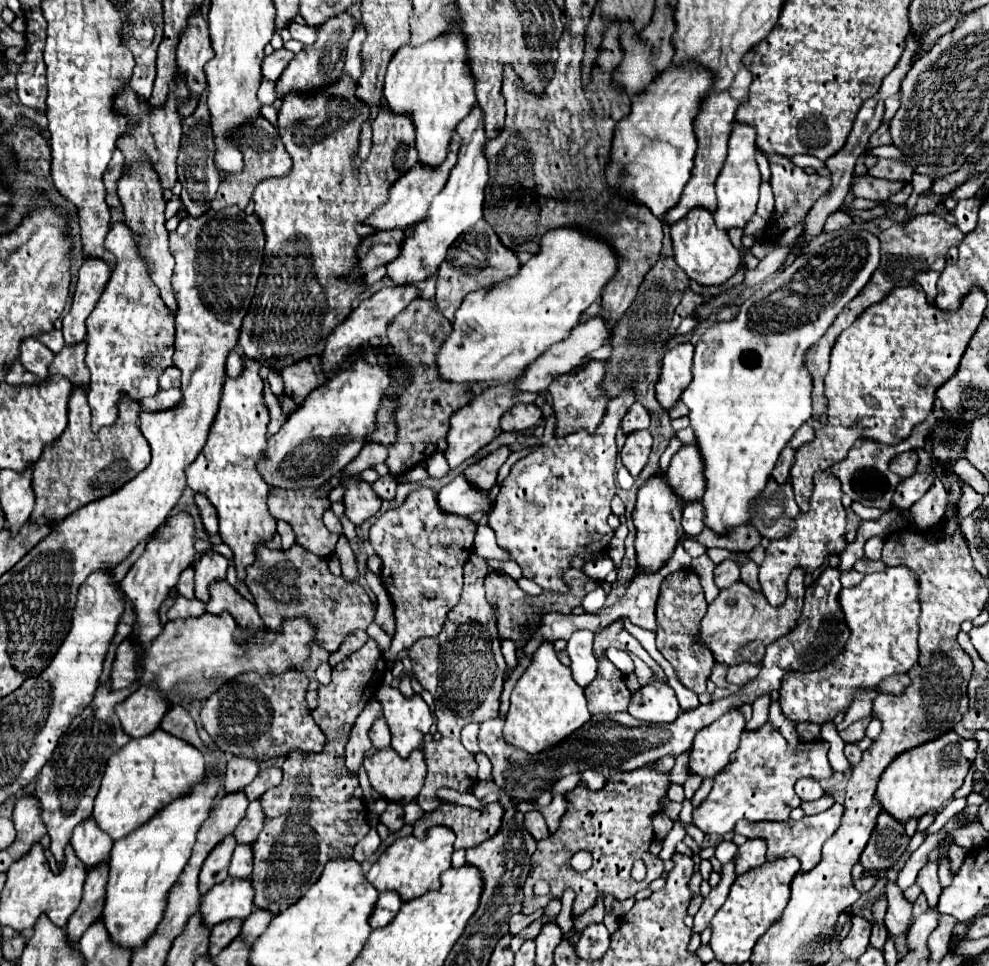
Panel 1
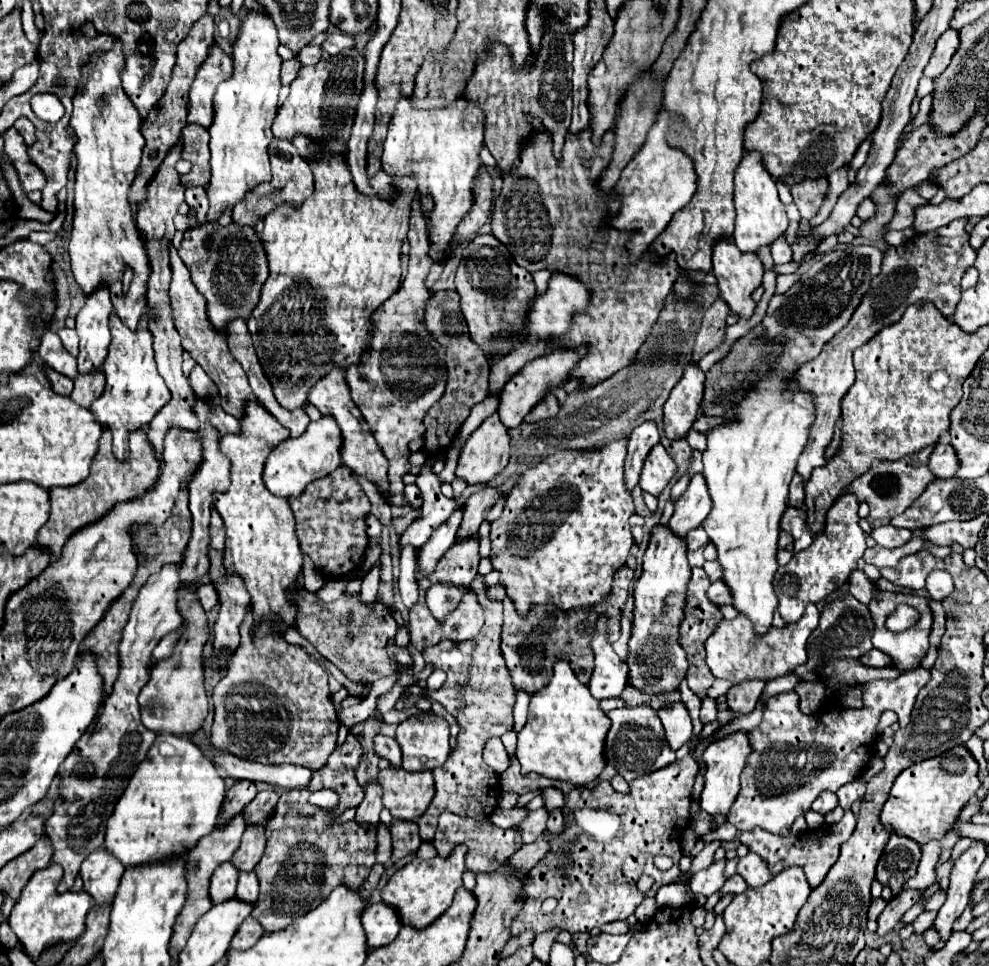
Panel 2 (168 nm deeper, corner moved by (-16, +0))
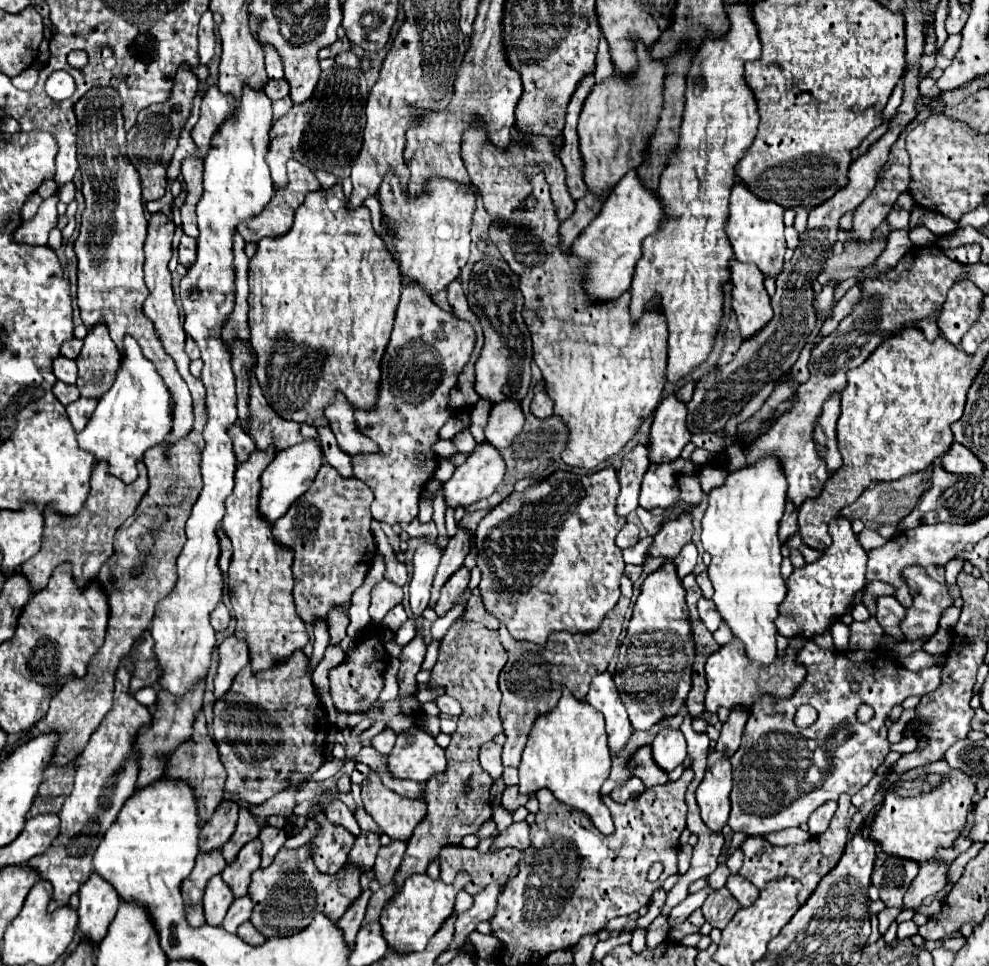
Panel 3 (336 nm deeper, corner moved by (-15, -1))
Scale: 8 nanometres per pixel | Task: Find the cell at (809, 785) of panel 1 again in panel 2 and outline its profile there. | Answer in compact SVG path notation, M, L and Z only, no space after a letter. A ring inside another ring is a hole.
M822 793L814 803L812 803L812 809L820 815L828 815L832 809L838 807L838 797L834 793Z

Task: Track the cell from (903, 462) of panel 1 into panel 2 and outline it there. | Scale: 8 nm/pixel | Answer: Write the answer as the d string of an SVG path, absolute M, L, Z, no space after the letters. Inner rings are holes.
M936 443L934 453L932 453L932 461L928 467L932 467L934 477L942 477L942 479L956 477L960 461L956 457L954 447L950 443Z

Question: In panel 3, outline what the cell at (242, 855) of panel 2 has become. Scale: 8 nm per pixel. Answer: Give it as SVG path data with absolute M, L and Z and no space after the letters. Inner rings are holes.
M255 838L239 850L237 858L231 864L225 866L225 870L221 872L221 878L229 884L235 898L247 894L251 874L253 870L259 868L259 864L261 864L261 840Z

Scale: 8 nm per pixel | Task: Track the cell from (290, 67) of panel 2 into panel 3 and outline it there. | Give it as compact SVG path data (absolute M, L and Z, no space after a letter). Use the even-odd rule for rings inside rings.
M281 78L281 80L269 80L269 82L265 84L265 92L267 92L267 96L269 96L271 100L289 96L289 90L291 90L291 88L287 86L287 80L285 80L285 78Z

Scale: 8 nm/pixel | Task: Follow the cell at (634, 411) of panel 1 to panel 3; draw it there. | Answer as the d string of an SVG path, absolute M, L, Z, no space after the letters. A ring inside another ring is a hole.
M637 444L629 454L625 454L619 470L619 484L621 484L621 494L617 498L619 516L627 516L639 506L639 486L647 468L649 468L647 444Z

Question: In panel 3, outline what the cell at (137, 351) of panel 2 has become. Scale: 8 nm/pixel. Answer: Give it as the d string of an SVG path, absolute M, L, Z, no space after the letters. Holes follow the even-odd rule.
M127 336L123 342L123 356L117 370L117 378L101 398L91 414L85 430L77 436L79 446L95 454L97 460L109 462L109 472L123 482L133 482L137 478L135 464L143 458L143 452L171 432L171 409L169 392L153 362L141 354L139 344Z

